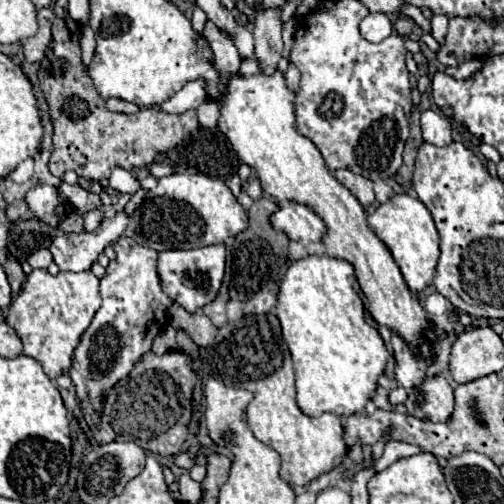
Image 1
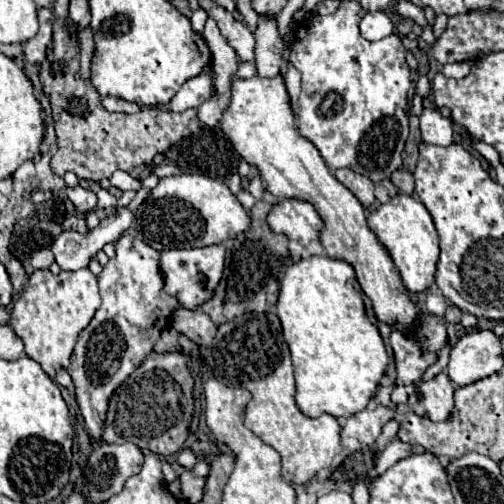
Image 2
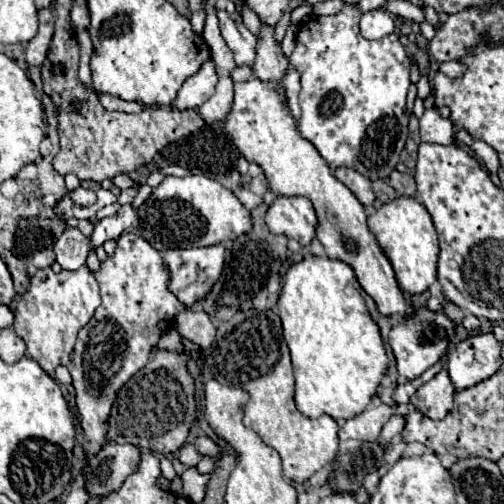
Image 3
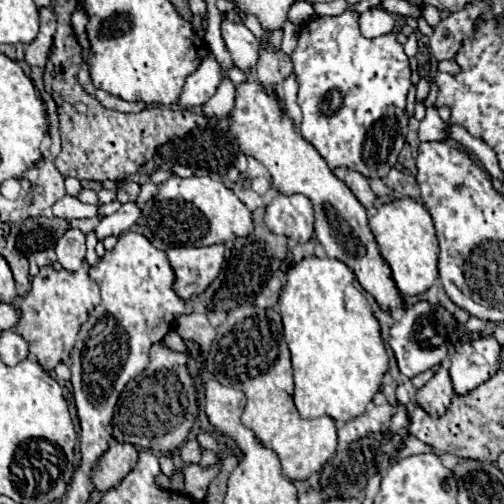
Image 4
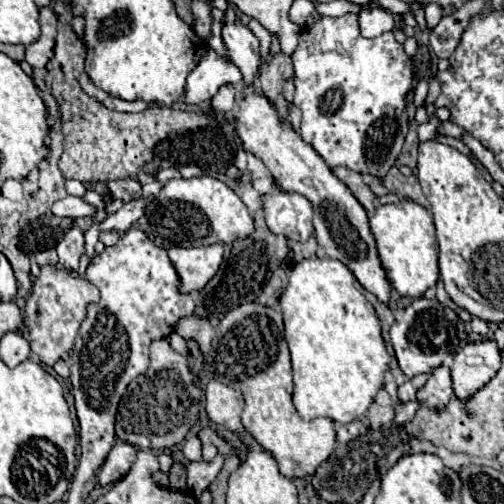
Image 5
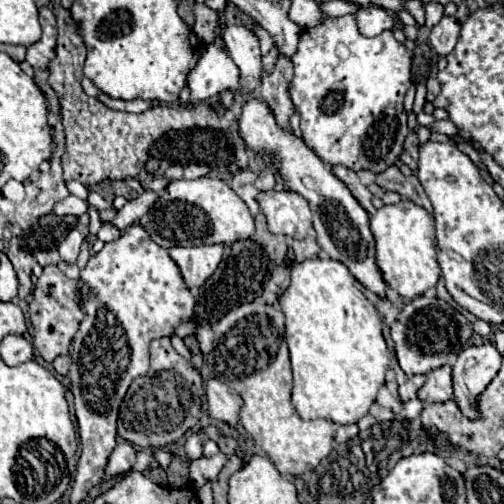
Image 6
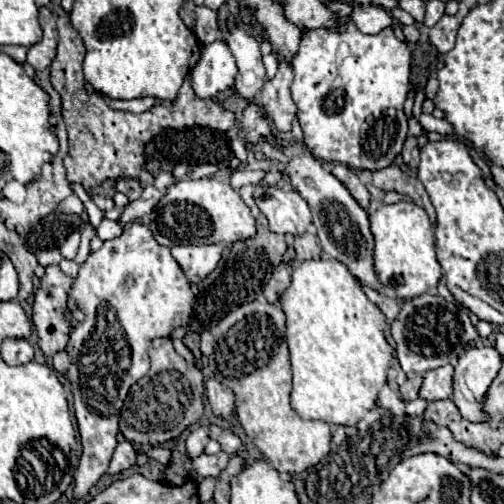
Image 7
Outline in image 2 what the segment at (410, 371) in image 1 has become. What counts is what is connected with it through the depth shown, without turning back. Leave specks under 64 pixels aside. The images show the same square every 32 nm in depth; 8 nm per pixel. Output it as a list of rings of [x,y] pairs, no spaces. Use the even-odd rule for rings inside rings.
[[[424,316],[418,330],[408,338],[400,330],[392,330],[390,344],[396,358],[398,382],[404,386],[418,384],[424,370],[436,362],[438,350],[446,344],[448,326],[434,316]]]

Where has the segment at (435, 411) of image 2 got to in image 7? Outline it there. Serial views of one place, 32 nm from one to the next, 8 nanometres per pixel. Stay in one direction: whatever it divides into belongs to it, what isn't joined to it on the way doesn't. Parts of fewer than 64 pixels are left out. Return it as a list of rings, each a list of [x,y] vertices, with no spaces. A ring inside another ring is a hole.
[[[442,366],[424,374],[424,384],[420,388],[420,398],[426,402],[448,400],[452,396],[452,366]]]

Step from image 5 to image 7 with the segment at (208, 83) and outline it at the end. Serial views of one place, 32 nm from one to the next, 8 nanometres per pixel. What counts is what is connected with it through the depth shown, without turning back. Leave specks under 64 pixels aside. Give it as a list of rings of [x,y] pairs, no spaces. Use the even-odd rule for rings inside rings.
[[[224,40],[204,46],[198,64],[190,72],[194,96],[214,98],[226,90],[232,90],[236,82],[236,74],[238,74],[236,62]]]

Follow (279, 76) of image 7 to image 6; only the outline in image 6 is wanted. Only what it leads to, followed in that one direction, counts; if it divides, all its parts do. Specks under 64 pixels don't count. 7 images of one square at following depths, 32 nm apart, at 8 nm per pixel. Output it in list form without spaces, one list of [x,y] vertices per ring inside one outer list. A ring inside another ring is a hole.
[[[278,56],[274,70],[262,76],[260,90],[258,90],[258,96],[272,108],[276,122],[282,128],[290,128],[288,118],[294,112],[292,100],[288,96],[288,84],[292,82],[292,74],[294,74],[292,60],[288,56]]]

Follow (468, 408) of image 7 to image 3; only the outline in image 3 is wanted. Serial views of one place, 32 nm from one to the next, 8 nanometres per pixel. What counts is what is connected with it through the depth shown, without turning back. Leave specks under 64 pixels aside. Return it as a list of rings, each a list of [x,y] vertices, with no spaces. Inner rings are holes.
[[[492,332],[464,338],[448,356],[448,374],[456,390],[486,380],[502,366],[500,342]]]

